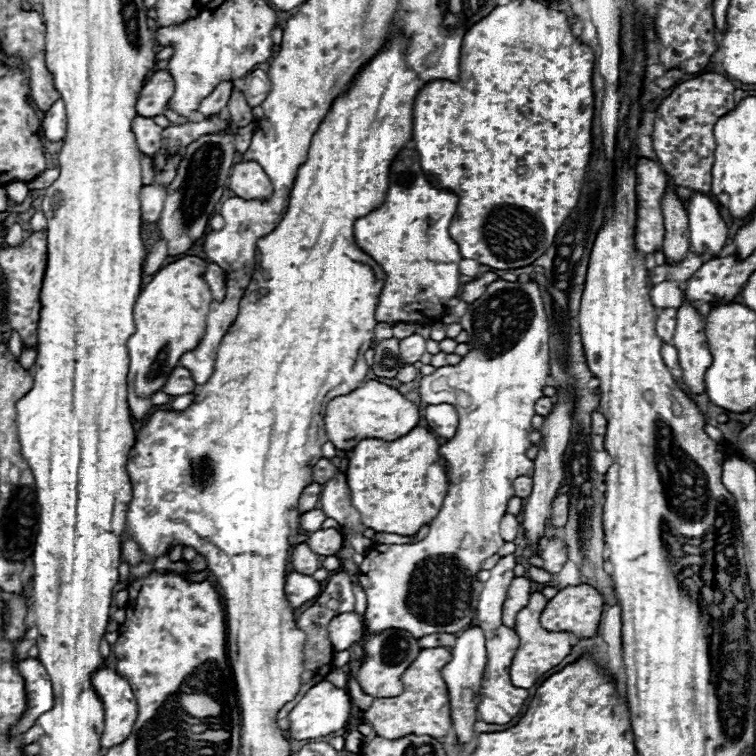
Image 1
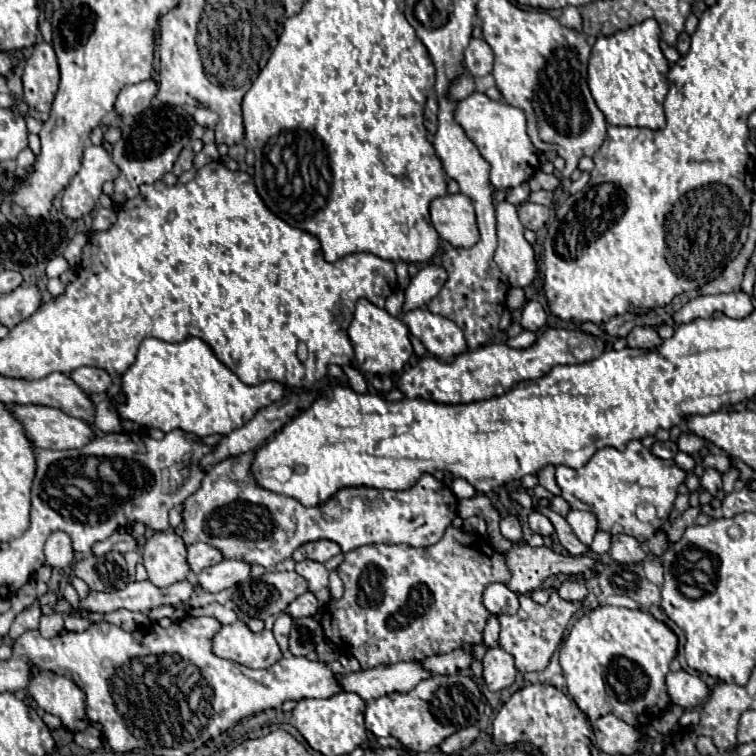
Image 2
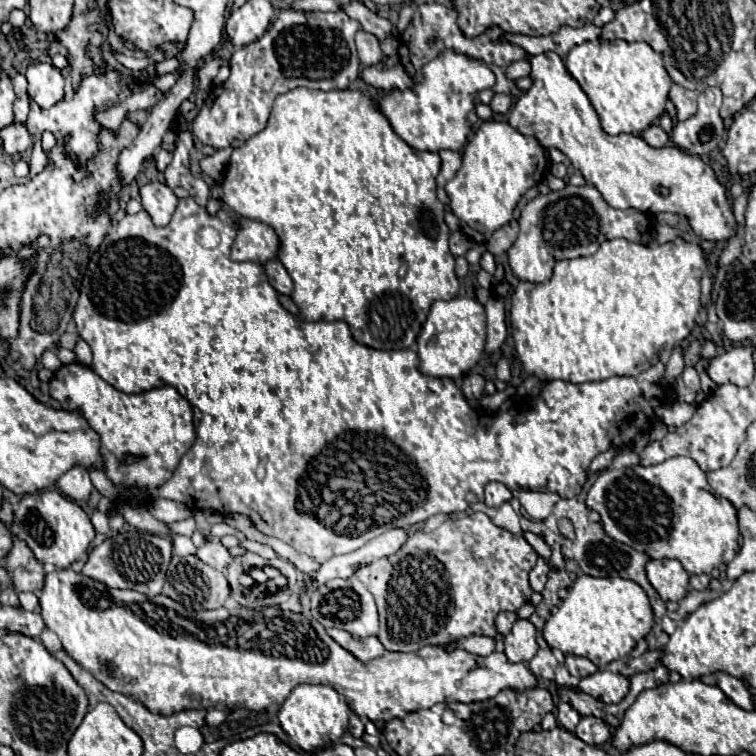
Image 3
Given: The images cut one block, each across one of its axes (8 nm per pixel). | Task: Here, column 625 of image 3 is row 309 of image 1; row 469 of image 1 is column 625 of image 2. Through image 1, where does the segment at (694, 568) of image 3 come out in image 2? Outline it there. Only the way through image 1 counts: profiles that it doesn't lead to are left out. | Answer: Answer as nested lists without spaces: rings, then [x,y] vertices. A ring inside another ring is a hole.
[[[632,440],[626,450],[602,448],[588,464],[574,470],[568,466],[556,466],[556,482],[562,490],[562,498],[572,510],[588,510],[598,518],[598,530],[608,534],[630,534],[644,542],[668,518],[670,506],[678,496],[678,486],[684,484],[686,472],[680,470],[674,460],[662,460],[648,452],[640,440]],[[642,502],[650,502],[656,508],[656,520],[640,522],[636,518],[636,508]]]

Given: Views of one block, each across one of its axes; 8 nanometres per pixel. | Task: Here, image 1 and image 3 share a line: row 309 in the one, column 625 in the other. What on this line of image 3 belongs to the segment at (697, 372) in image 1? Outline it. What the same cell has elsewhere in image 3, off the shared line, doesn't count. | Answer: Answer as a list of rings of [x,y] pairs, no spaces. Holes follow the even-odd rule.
[[[604,670],[604,672],[596,672],[592,676],[582,678],[576,690],[590,694],[602,702],[620,702],[626,696],[628,686],[630,686],[628,678],[614,674],[610,670]]]

